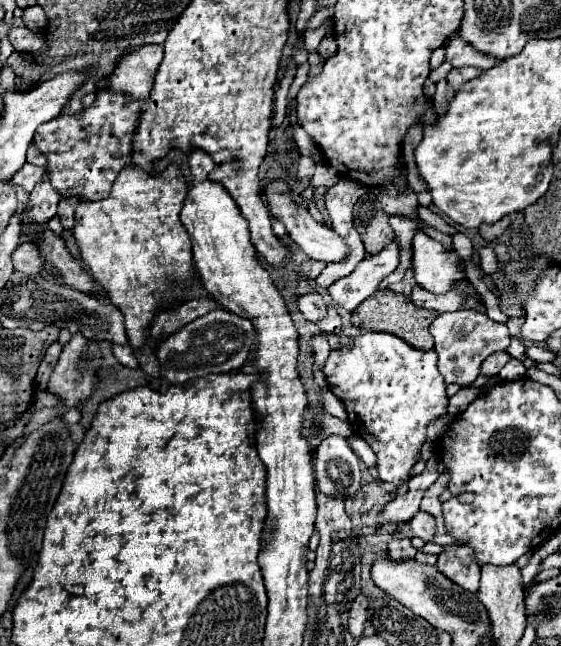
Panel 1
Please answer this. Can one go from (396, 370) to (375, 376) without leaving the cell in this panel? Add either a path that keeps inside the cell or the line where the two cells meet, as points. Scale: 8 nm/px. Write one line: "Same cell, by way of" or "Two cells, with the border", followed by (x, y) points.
Same cell, by way of (385, 371)

